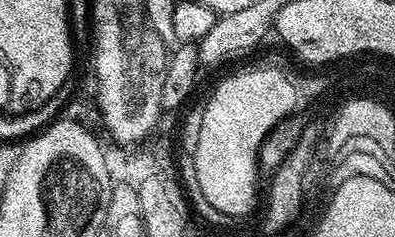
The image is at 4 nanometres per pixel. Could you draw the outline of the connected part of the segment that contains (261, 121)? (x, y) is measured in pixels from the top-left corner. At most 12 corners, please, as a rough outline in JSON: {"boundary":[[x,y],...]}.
{"boundary":[[278,66],[249,67],[203,103],[203,195],[244,217],[260,143],[292,114]]}

